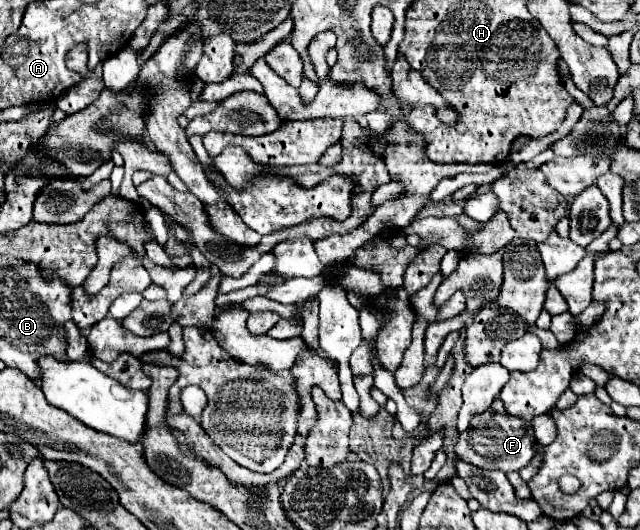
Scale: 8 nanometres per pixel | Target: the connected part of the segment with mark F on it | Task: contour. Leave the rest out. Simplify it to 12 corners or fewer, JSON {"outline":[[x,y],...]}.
{"outline":[[497,398],[459,434],[455,454],[517,472],[533,458],[533,426]]}

